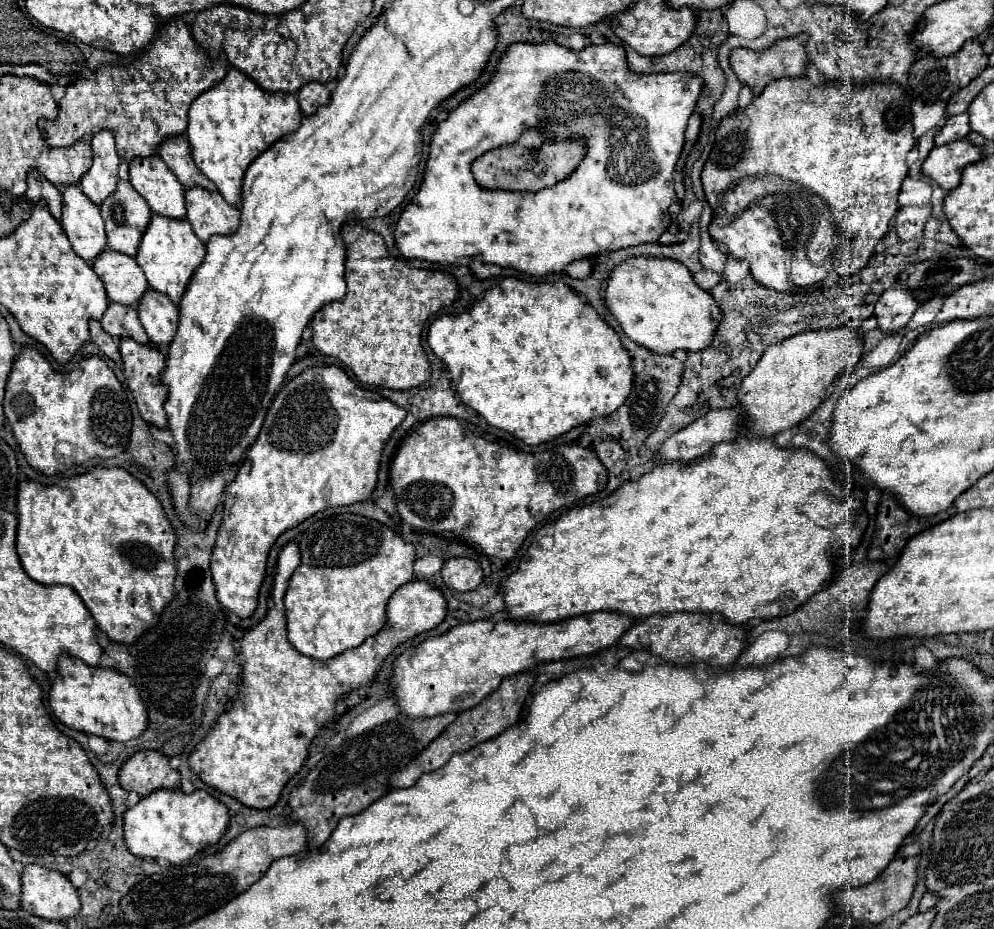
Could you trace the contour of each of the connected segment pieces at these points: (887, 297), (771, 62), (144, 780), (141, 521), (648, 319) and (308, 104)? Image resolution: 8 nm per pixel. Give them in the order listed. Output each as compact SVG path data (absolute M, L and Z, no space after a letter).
M893 285L875 303L877 329L885 333L905 333L917 307L919 303L909 293L909 289L901 285Z
M799 35L799 37L777 41L775 45L771 45L769 49L763 49L763 51L735 49L735 51L731 51L731 69L735 69L735 75L741 83L751 87L753 95L759 95L765 89L765 85L769 85L775 79L801 77L805 73L805 67L807 67L807 55L803 49L805 41L807 41L807 35Z
M155 749L127 757L117 777L125 791L135 791L141 797L157 789L179 789L181 785L181 775L169 765L169 757Z
M93 467L83 475L59 479L57 487L23 479L19 481L17 519L17 555L25 573L43 585L61 583L73 587L109 639L133 643L157 623L159 613L173 599L175 533L161 503L129 471L121 467Z
M631 257L619 263L607 279L605 305L615 315L625 335L653 353L677 349L701 351L713 341L721 311L711 293L697 287L683 263L659 257Z
M309 81L305 87L301 87L297 91L297 101L301 105L301 111L305 115L311 115L317 111L317 107L329 103L329 95L331 95L331 91L327 89L327 85L317 83L317 81Z

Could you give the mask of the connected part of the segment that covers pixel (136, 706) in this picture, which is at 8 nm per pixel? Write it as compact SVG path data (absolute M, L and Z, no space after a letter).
M61 655L57 661L57 677L49 689L49 705L63 725L101 735L107 741L129 741L139 737L147 727L147 709L127 675L115 669L89 667L71 655Z

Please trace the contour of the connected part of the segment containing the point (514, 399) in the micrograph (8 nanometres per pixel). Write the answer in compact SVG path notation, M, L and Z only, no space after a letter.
M517 277L503 278L499 285L491 287L489 291L485 291L483 299L477 301L471 309L467 309L461 315L445 315L439 317L431 323L429 333L427 333L427 343L433 349L433 353L443 359L443 363L449 369L451 375L451 383L455 385L461 401L469 407L473 407L487 423L491 423L497 429L503 429L511 435L515 435L517 439L521 439L527 445L539 445L545 441L551 441L563 433L567 433L569 429L587 423L589 419L595 417L603 417L603 415L611 415L617 407L621 407L627 399L627 395L631 393L631 383L633 383L633 371L631 371L631 357L627 353L627 349L621 345L619 335L597 315L597 311L581 301L581 297L563 281L557 283L550 282L529 282L518 279Z

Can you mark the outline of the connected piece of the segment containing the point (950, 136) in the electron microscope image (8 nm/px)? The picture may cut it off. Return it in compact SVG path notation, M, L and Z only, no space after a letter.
M963 113L963 115L949 119L939 129L939 133L935 135L935 145L947 145L947 143L959 141L959 139L967 137L967 133L969 133L969 117L967 117L967 113Z

